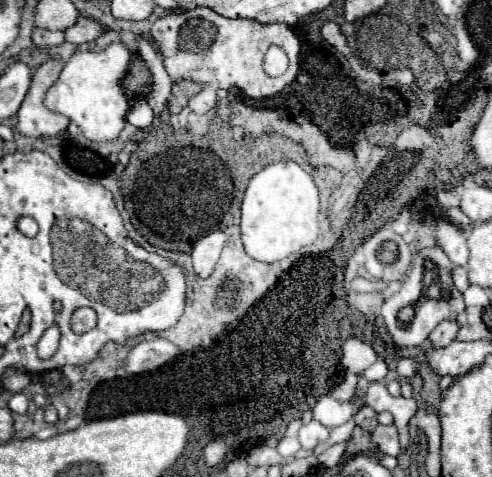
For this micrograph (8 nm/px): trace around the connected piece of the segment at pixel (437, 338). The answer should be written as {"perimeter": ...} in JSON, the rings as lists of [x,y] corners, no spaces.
{"perimeter":[[[441,321],[433,333],[429,335],[431,343],[435,347],[447,347],[455,337],[457,337],[457,331],[459,331],[459,323],[457,321]]]}

